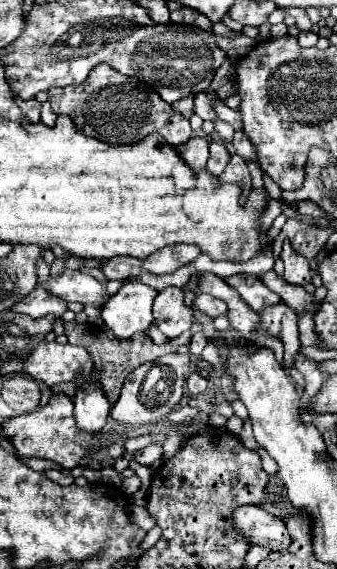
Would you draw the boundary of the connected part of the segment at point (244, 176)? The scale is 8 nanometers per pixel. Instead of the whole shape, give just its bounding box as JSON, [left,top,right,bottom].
[218,155,252,203]

